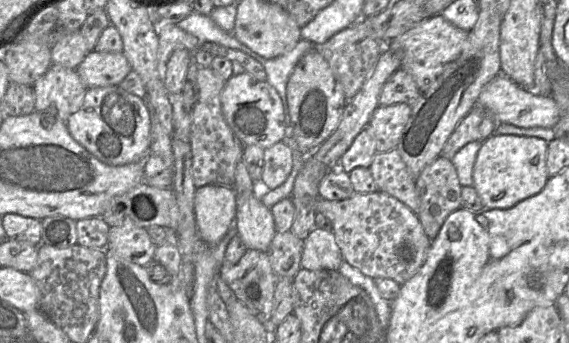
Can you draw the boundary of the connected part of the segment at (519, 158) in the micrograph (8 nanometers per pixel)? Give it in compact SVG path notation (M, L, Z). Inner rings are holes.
M493 133L482 142L472 178L484 209L508 209L539 193L549 179L546 157L548 142L538 137Z

